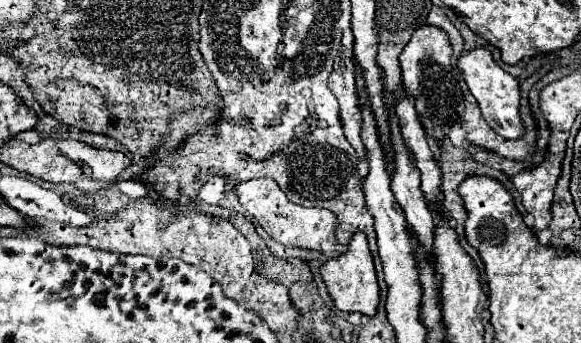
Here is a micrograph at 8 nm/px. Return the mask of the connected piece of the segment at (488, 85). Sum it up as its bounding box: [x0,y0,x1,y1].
[458,48,524,140]

